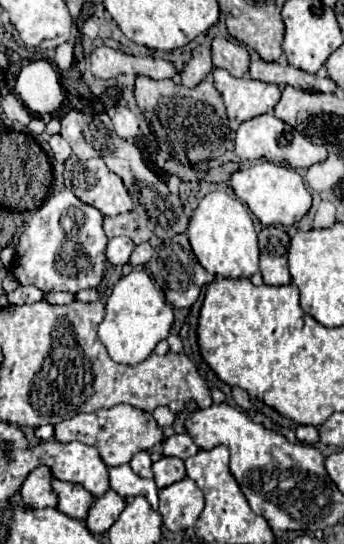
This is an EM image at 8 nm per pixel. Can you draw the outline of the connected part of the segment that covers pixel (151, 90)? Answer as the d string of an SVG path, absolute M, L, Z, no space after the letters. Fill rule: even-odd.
M137 76L135 98L157 140L161 142L179 140L191 164L207 162L225 154L225 138L229 122L223 98L213 86L211 78L203 80L195 88L185 88L183 84L175 84L173 80L153 80L147 76Z

